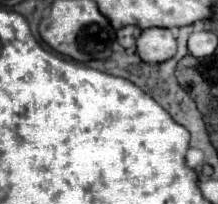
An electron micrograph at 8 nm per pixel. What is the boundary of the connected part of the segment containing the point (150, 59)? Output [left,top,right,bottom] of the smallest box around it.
[137,27,177,63]

